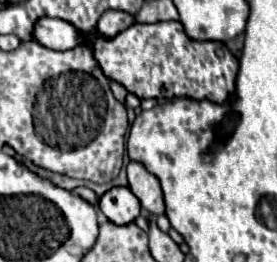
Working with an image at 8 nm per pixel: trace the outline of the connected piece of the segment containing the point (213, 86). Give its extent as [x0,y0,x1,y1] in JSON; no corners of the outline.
[88,21,238,103]

